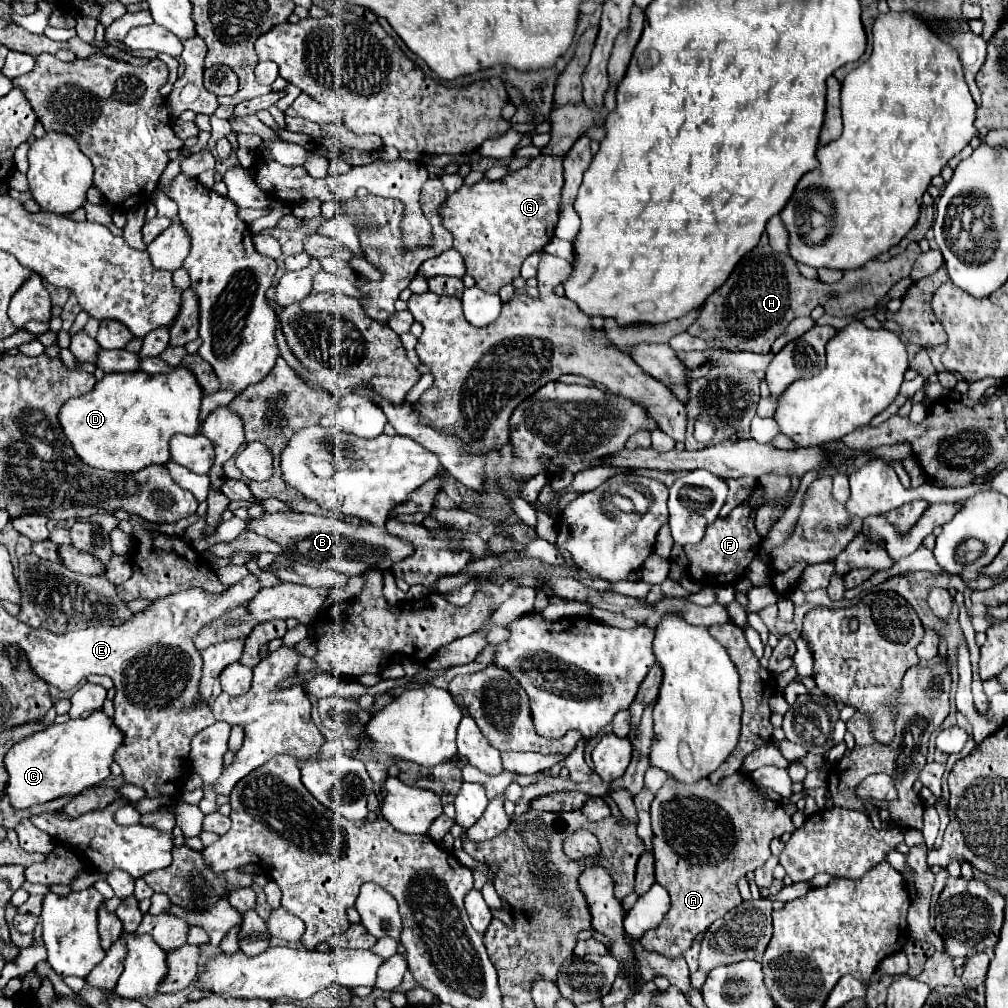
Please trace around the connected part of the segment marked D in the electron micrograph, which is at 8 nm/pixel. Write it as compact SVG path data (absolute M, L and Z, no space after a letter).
M182 365L174 367L168 375L148 375L142 371L106 373L104 379L98 381L90 393L66 401L58 411L58 421L74 453L78 453L78 457L86 465L114 473L136 473L148 465L162 465L168 461L168 441L172 435L194 435L200 429L200 401L202 389L196 377Z

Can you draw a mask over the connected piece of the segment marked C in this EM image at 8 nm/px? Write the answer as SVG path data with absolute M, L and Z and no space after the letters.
M94 711L86 719L74 719L62 725L50 725L40 733L14 743L4 755L4 769L8 773L6 795L14 809L28 809L32 805L48 803L58 797L78 795L88 787L102 783L110 775L114 751L124 737L114 721L104 711Z

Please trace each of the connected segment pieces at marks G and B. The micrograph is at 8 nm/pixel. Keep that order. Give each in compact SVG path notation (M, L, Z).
M538 155L530 161L530 165L506 175L498 181L478 181L476 185L468 187L462 185L440 207L442 225L454 237L454 249L464 257L466 273L474 277L476 285L488 293L498 293L502 285L512 283L514 277L520 275L520 265L524 259L536 251L542 251L544 245L554 237L554 229L558 223L558 207L562 197L562 157L556 155Z
M278 511L268 513L260 519L248 519L246 531L252 531L256 535L268 537L270 541L278 543L284 553L288 553L294 561L304 565L314 565L316 569L332 569L338 573L344 573L348 577L360 575L368 569L390 569L392 563L402 561L412 553L412 547L406 545L402 539L386 533L382 527L360 523L356 529L348 521L332 519L332 517L320 517L320 515L308 515L308 513L296 513L296 511Z

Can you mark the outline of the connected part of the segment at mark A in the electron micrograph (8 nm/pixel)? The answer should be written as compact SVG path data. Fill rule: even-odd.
M734 773L732 777L726 777L726 781L722 781L720 785L712 785L708 779L696 781L692 785L668 779L654 797L650 805L650 815L654 833L652 843L656 859L656 881L670 893L672 905L670 911L664 915L662 923L652 931L646 931L640 943L644 949L662 953L666 957L682 955L692 945L698 933L702 933L718 917L740 905L742 897L738 893L736 881L748 871L754 871L768 861L770 841L774 837L796 831L782 803L754 795L754 785L750 785L750 777L744 773Z

